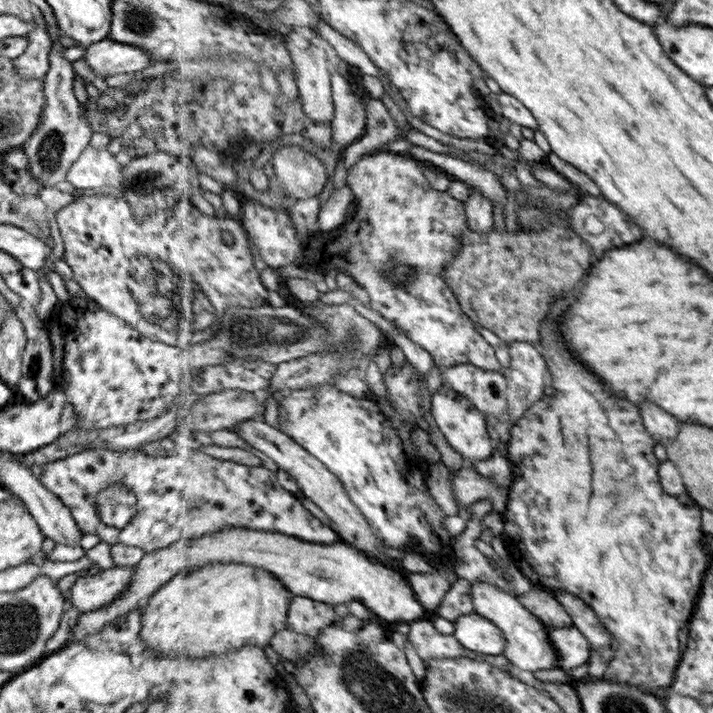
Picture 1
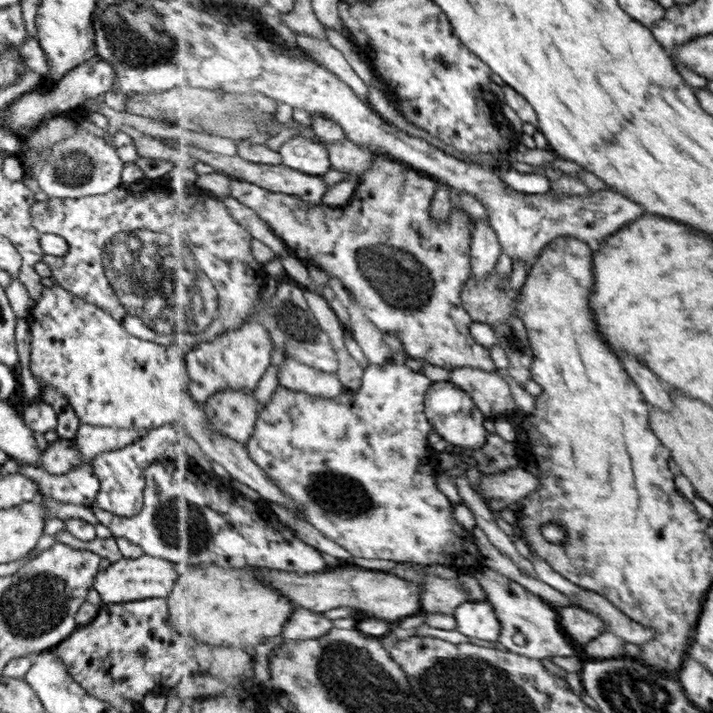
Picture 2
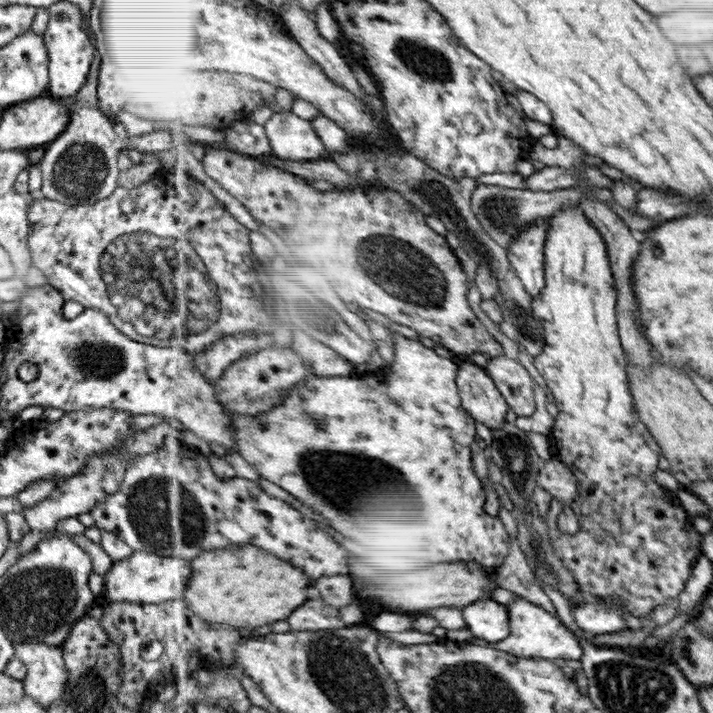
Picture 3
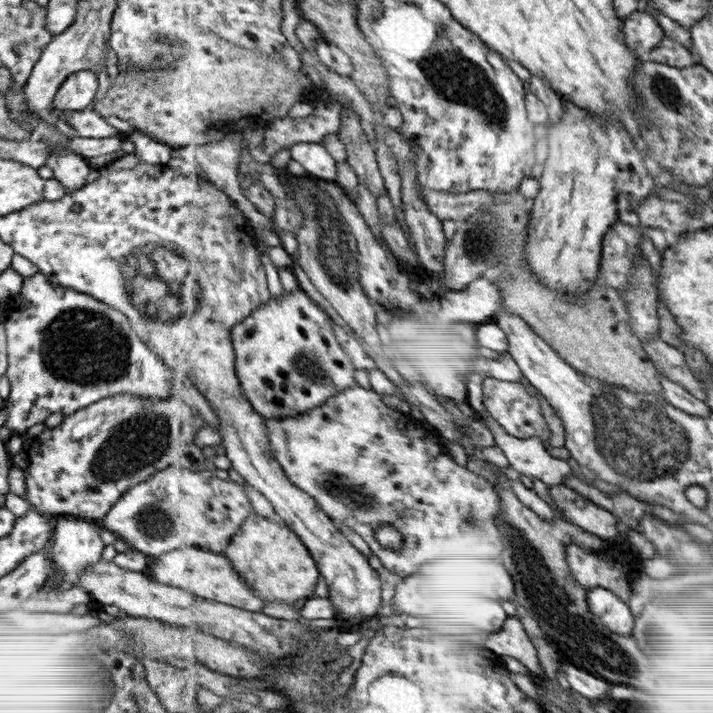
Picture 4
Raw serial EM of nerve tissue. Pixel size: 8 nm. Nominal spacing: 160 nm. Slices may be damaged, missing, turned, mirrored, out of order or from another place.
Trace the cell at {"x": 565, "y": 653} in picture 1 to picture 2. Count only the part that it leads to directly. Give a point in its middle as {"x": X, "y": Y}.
{"x": 584, "y": 626}

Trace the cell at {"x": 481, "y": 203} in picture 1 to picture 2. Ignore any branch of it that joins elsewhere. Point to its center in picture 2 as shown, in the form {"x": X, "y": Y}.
{"x": 487, "y": 251}

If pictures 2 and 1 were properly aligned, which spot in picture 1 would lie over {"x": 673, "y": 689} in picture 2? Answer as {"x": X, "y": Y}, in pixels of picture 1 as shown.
{"x": 662, "y": 700}

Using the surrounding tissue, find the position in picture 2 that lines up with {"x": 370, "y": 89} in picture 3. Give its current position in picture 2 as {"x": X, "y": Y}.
{"x": 378, "y": 98}

